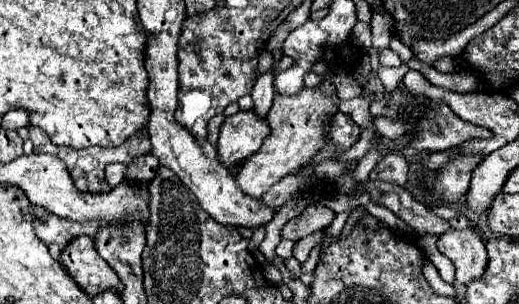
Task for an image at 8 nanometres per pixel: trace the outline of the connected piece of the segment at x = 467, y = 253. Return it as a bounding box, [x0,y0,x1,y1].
[439,230,487,284]

